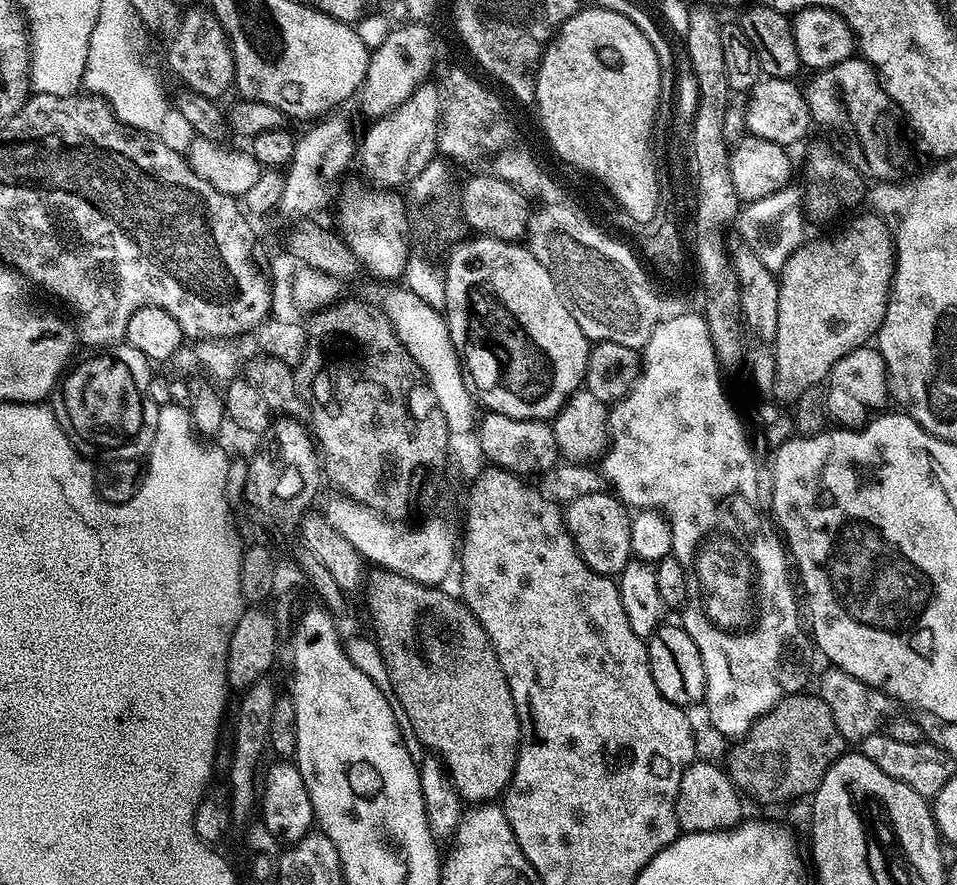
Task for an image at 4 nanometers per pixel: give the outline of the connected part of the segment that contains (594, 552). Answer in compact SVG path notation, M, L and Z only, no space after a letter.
M608 490L586 494L567 505L566 519L568 533L574 538L586 566L603 576L619 577L622 569L634 556L631 548L633 517L624 501Z

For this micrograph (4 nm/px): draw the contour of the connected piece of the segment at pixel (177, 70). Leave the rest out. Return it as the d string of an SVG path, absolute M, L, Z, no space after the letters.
M207 7L192 8L180 17L178 34L174 37L176 44L176 61L172 72L181 80L183 87L190 92L203 96L220 98L227 88L231 89L236 82L232 42L218 18Z

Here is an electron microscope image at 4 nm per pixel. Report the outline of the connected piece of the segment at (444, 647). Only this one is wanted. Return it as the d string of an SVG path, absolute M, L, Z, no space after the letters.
M373 567L367 573L362 593L364 592L364 600L368 603L368 616L372 619L372 628L376 631L374 641L384 656L386 673L389 674L390 686L393 687L392 696L395 703L400 704L402 710L410 718L414 732L423 747L431 750L439 759L444 761L448 779L455 786L456 793L460 795L461 801L472 806L479 806L485 802L495 801L507 789L509 782L512 781L512 772L516 768L516 750L520 742L520 719L518 718L518 710L514 706L514 698L510 694L510 686L506 682L506 674L502 674L502 666L498 662L496 651L486 634L486 630L478 622L474 613L466 607L463 599L457 598L455 595L452 597L450 593L443 592L444 590L440 586L419 584L402 574L391 572L385 568Z

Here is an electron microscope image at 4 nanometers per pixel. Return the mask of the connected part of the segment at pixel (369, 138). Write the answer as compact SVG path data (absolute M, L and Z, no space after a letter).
M425 82L402 102L393 112L387 112L385 116L373 119L372 124L365 134L364 140L358 144L358 160L364 163L364 168L373 176L375 183L380 186L400 186L407 180L423 177L428 165L433 163L438 156L438 141L440 139L440 125L442 123L442 100L440 104L440 92L432 85L432 82Z

